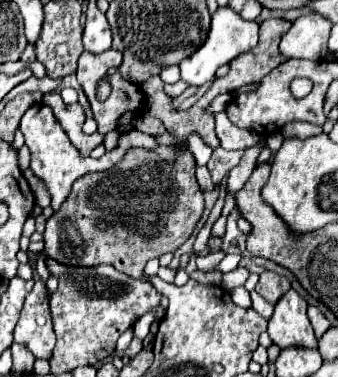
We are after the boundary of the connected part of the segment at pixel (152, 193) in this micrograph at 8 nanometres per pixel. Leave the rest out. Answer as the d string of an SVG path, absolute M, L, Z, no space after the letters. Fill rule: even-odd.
M266 19L260 25L258 47L248 51L246 55L236 57L230 63L228 75L216 79L208 89L208 93L188 111L170 109L170 97L162 91L160 77L152 77L152 81L146 81L146 85L142 87L146 97L144 114L161 120L166 130L176 139L174 143L176 161L166 163L152 149L128 149L122 161L116 163L116 167L102 173L88 173L80 177L72 185L68 199L46 221L44 255L68 265L108 263L118 271L140 279L148 259L160 257L168 251L176 251L192 235L204 211L204 197L196 181L196 161L188 149L188 137L192 133L198 133L213 149L220 146L214 131L214 115L208 113L210 103L222 91L234 91L246 83L260 81L276 65L280 65L284 57L278 51L278 43L282 35L290 29L290 25L292 23L284 19ZM96 217L106 217L114 221L116 229L108 233L96 231L94 229Z

